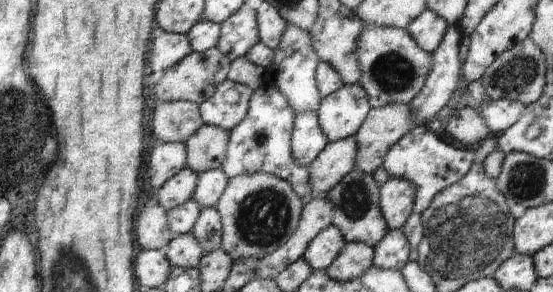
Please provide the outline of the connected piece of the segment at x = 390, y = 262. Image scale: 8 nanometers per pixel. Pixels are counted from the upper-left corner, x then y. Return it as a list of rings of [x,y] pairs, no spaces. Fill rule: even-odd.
[[[401,230],[390,231],[374,248],[373,265],[377,269],[400,271],[407,265],[410,247]]]

